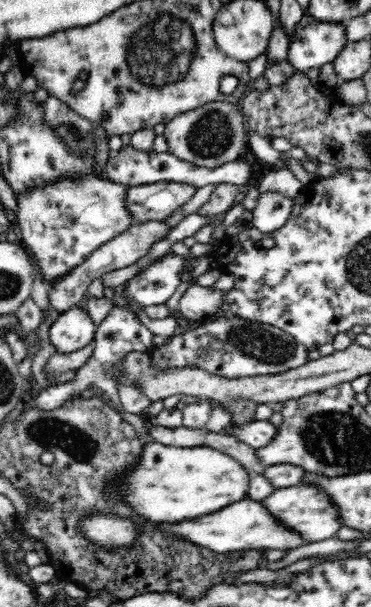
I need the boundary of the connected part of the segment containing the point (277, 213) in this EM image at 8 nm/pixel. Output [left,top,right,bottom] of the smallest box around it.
[252,193,293,233]

